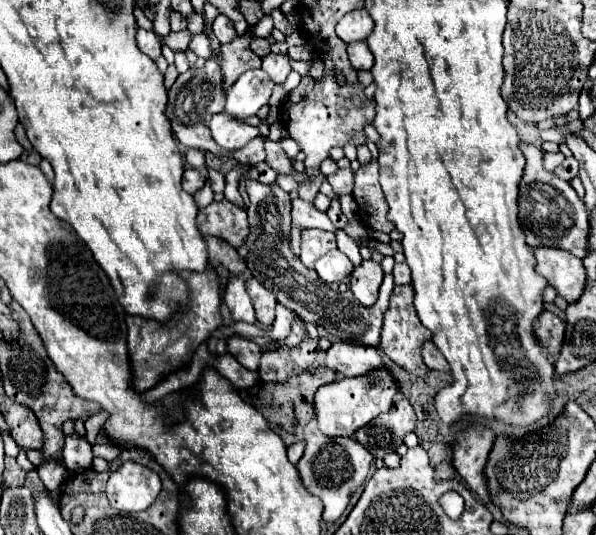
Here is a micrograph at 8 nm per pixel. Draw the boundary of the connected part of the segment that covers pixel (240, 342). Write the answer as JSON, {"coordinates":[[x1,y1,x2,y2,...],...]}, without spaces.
{"coordinates":[[231,336,227,338,227,352,247,370,257,370,259,368,259,358,261,358,261,348,243,336]]}

